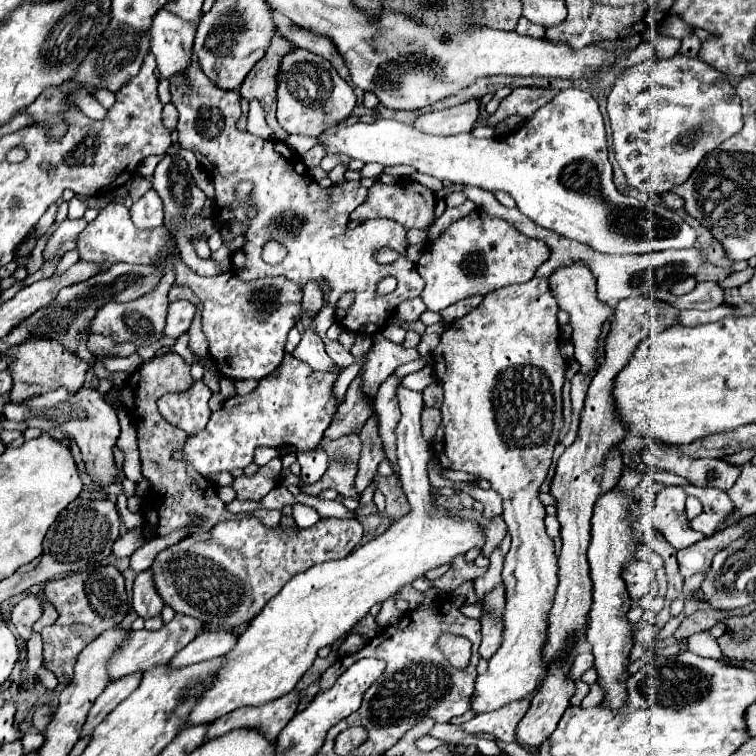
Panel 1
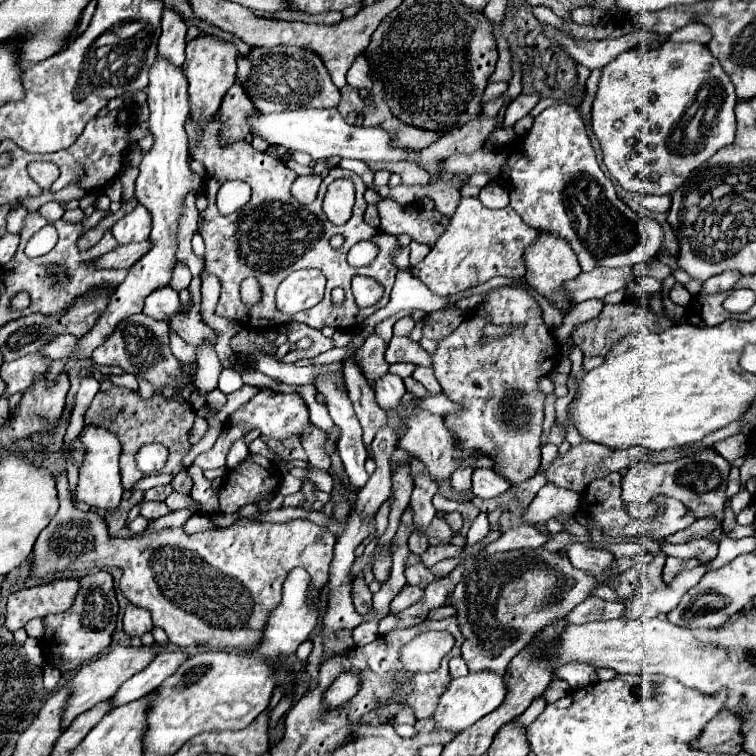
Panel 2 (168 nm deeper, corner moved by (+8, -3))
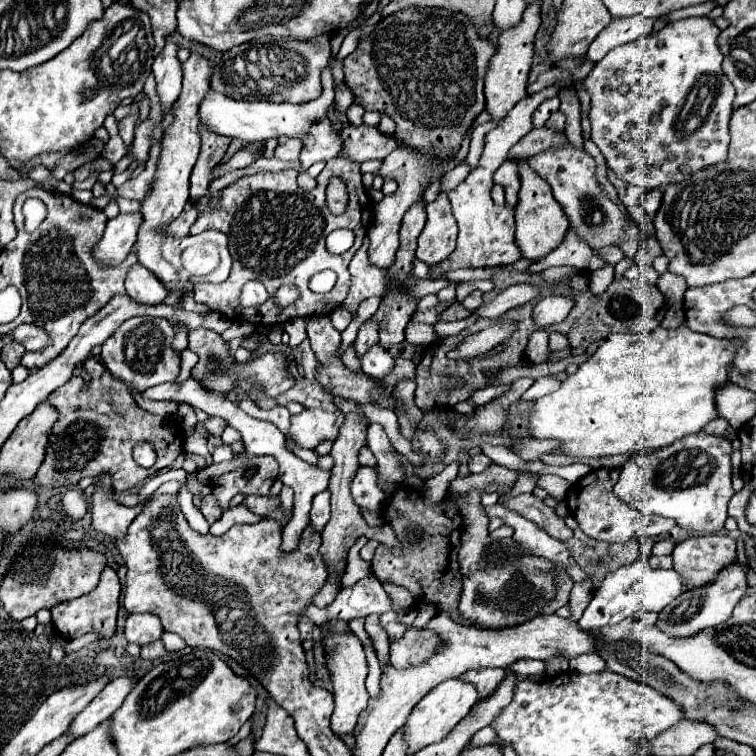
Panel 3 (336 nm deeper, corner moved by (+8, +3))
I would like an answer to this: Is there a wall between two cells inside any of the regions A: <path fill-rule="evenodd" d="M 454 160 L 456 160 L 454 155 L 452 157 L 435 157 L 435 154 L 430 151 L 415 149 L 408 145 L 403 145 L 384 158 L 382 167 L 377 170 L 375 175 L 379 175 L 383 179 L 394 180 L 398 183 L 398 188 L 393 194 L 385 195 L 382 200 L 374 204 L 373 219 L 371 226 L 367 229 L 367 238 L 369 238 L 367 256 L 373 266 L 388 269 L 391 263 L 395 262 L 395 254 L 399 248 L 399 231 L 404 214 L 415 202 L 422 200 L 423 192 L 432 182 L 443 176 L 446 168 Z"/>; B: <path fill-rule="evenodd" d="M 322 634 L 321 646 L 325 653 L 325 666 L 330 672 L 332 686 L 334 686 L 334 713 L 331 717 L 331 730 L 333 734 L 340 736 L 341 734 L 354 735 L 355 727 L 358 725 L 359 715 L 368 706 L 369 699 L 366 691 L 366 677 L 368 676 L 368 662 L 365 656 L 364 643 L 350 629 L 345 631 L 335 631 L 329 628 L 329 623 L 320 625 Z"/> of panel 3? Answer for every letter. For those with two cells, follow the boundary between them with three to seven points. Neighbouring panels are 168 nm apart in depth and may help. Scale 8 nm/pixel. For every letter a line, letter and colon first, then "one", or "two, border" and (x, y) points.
A: one
B: one

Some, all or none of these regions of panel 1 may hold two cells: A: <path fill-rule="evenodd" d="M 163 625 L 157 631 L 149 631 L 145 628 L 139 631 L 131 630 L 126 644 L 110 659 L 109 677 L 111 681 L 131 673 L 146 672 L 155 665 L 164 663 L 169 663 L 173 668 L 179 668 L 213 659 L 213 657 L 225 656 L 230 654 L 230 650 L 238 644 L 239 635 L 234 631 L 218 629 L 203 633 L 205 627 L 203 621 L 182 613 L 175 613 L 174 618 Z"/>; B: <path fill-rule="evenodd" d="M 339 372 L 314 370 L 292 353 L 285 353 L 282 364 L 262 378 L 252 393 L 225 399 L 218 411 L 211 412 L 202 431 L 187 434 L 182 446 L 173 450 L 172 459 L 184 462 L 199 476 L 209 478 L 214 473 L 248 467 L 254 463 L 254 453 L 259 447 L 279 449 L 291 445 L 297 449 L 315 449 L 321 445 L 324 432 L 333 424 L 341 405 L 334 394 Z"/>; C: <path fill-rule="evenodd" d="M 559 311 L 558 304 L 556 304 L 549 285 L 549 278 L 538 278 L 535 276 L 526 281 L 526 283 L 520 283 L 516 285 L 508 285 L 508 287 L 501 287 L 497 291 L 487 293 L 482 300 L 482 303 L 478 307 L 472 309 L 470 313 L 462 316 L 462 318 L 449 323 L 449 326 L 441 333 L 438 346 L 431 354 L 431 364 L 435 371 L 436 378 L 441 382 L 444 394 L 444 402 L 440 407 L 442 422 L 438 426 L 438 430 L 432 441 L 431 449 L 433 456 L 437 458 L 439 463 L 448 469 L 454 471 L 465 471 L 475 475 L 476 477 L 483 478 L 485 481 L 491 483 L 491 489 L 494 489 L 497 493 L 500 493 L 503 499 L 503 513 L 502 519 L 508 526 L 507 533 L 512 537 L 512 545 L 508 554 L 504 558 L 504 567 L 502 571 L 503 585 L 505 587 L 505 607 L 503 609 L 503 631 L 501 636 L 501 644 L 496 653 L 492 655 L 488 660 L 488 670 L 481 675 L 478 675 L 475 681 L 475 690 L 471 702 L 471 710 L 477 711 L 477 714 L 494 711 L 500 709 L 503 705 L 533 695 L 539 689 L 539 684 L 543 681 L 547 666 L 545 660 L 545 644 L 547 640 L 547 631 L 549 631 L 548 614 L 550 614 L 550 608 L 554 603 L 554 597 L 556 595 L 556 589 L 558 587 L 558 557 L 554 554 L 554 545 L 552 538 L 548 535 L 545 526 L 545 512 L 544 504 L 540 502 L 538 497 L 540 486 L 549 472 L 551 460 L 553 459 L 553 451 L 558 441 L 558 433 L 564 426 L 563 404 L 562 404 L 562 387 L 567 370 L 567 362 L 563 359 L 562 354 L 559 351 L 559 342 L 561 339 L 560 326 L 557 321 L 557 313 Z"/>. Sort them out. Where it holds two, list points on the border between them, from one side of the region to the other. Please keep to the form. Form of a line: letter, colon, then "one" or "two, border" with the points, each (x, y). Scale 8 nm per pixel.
A: two, border (202, 633), (182, 647), (169, 662)
B: one
C: one

